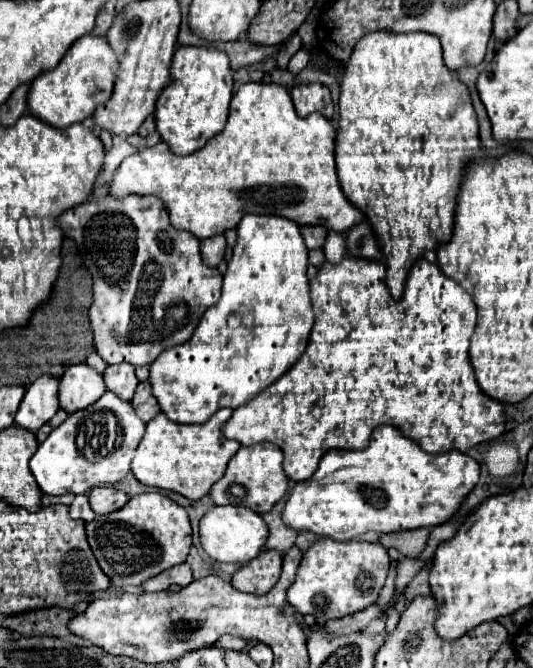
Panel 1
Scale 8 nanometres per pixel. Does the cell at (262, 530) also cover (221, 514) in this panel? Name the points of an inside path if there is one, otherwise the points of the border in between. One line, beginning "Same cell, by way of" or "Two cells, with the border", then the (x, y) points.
Same cell, by way of (242, 527)

